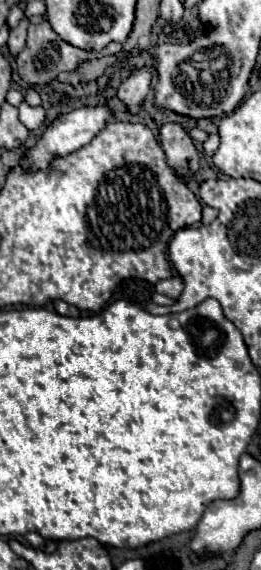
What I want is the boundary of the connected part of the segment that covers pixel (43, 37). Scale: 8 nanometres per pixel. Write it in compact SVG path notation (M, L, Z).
M43 20L41 24L29 24L29 34L27 34L27 46L19 52L17 56L17 70L19 76L31 84L47 84L51 80L55 80L55 76L59 72L65 70L75 70L79 62L89 60L89 58L99 58L99 56L107 56L107 54L117 54L121 52L123 44L121 42L111 42L105 50L95 52L95 50L81 50L69 42L65 42L63 38L59 38L59 34L51 28L49 20Z

